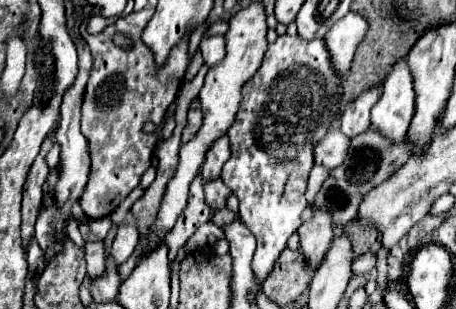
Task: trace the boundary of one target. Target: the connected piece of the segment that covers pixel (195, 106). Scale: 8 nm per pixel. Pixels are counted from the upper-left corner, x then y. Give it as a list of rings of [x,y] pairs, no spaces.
[[[194,100],[190,110],[188,110],[188,122],[184,126],[184,132],[182,132],[182,142],[188,142],[194,138],[194,134],[200,130],[202,126],[202,110],[200,110],[200,102]]]

